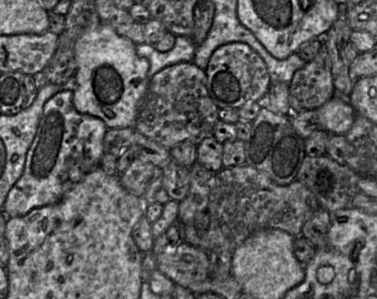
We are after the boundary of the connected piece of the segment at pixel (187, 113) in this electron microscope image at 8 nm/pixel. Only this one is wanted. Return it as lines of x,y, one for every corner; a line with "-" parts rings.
180,62
161,69
149,79
134,129
170,150
179,142
190,141
198,145
213,136
217,121
218,107
208,95
205,70
193,62

